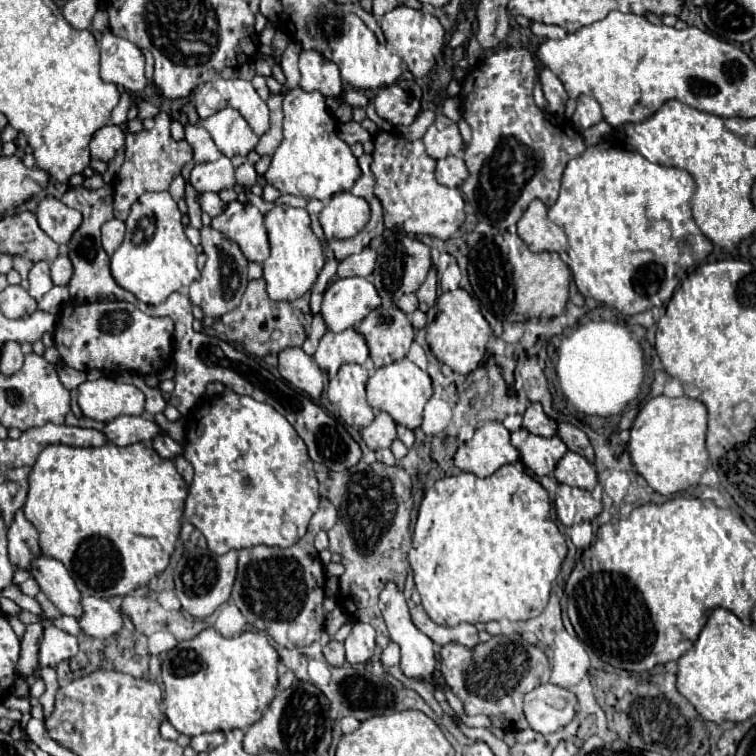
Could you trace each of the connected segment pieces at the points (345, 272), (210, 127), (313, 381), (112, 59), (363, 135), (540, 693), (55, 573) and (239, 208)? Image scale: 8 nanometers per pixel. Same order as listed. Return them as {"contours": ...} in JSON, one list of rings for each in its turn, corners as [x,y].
{"contours":[[[[365,247],[361,253],[355,253],[355,255],[345,257],[345,259],[339,263],[337,275],[339,275],[339,277],[353,277],[353,275],[367,277],[367,275],[371,275],[371,271],[373,271],[373,267],[375,267],[376,259],[376,251],[373,251],[371,247]]],[[[185,105],[183,111],[187,113],[191,125],[201,125],[209,131],[217,149],[227,157],[247,155],[259,143],[259,137],[251,131],[251,127],[245,123],[241,113],[231,107],[217,111],[207,119],[197,117],[193,105]]],[[[289,347],[278,355],[281,376],[297,389],[303,389],[311,399],[319,399],[323,391],[323,375],[319,365],[301,347]]],[[[105,31],[99,47],[103,81],[123,85],[133,93],[141,93],[149,85],[145,79],[145,57],[137,45]]],[[[355,121],[343,123],[343,125],[339,127],[339,137],[341,137],[347,145],[355,145],[357,141],[359,141],[359,143],[365,143],[365,141],[371,139],[371,135],[369,135],[359,123],[355,123]]],[[[539,685],[525,695],[525,717],[533,731],[553,733],[575,717],[577,699],[571,691],[557,685]]],[[[39,555],[31,561],[31,575],[63,615],[81,617],[81,595],[61,561]]],[[[233,201],[211,221],[211,227],[237,241],[249,261],[263,263],[269,257],[269,241],[261,211],[251,203]]]]}

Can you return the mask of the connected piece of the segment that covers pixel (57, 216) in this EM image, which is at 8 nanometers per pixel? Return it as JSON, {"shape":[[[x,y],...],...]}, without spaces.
{"shape":[[[51,195],[39,201],[35,217],[39,227],[57,243],[69,243],[73,231],[81,225],[81,213]]]}

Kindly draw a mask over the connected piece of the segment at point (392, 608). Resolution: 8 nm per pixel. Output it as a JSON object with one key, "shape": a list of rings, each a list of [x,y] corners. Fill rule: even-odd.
{"shape":[[[387,583],[379,595],[379,609],[383,613],[383,619],[387,623],[387,629],[389,629],[389,635],[391,635],[391,641],[395,641],[399,647],[401,647],[401,669],[407,677],[415,677],[415,679],[429,679],[431,675],[439,677],[439,681],[443,683],[441,679],[441,673],[437,669],[437,661],[435,661],[435,645],[433,641],[421,633],[413,621],[411,621],[411,615],[409,615],[409,607],[407,607],[407,601],[403,597],[403,593],[397,589],[395,583]]]}

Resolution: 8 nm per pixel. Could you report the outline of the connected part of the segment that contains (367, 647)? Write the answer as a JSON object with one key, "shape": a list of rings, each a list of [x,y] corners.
{"shape":[[[355,623],[351,635],[345,639],[345,651],[351,665],[369,661],[375,651],[375,629],[367,623]]]}

